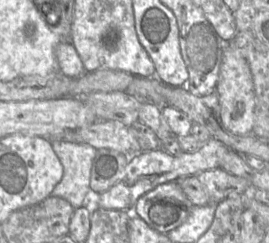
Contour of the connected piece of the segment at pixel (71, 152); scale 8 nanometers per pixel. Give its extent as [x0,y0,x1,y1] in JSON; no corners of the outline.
[51,141,96,209]

